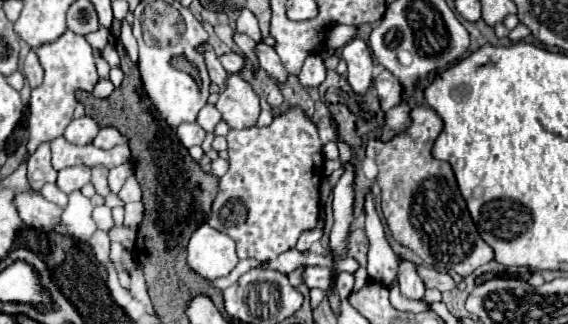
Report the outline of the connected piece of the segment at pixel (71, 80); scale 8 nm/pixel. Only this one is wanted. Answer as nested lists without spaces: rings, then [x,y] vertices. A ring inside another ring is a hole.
[[[66,30],[52,44],[36,48],[36,54],[44,68],[44,82],[40,88],[32,90],[32,98],[28,104],[28,154],[32,154],[42,142],[52,142],[64,132],[74,114],[76,90],[90,92],[90,88],[94,88],[94,80],[98,80],[98,72],[92,58],[92,46],[72,30]]]

